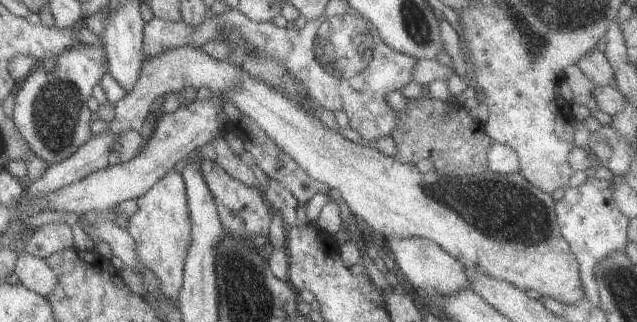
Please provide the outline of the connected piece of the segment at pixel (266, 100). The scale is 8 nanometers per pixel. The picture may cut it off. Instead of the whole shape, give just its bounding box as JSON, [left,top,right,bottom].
[23,46,583,304]

